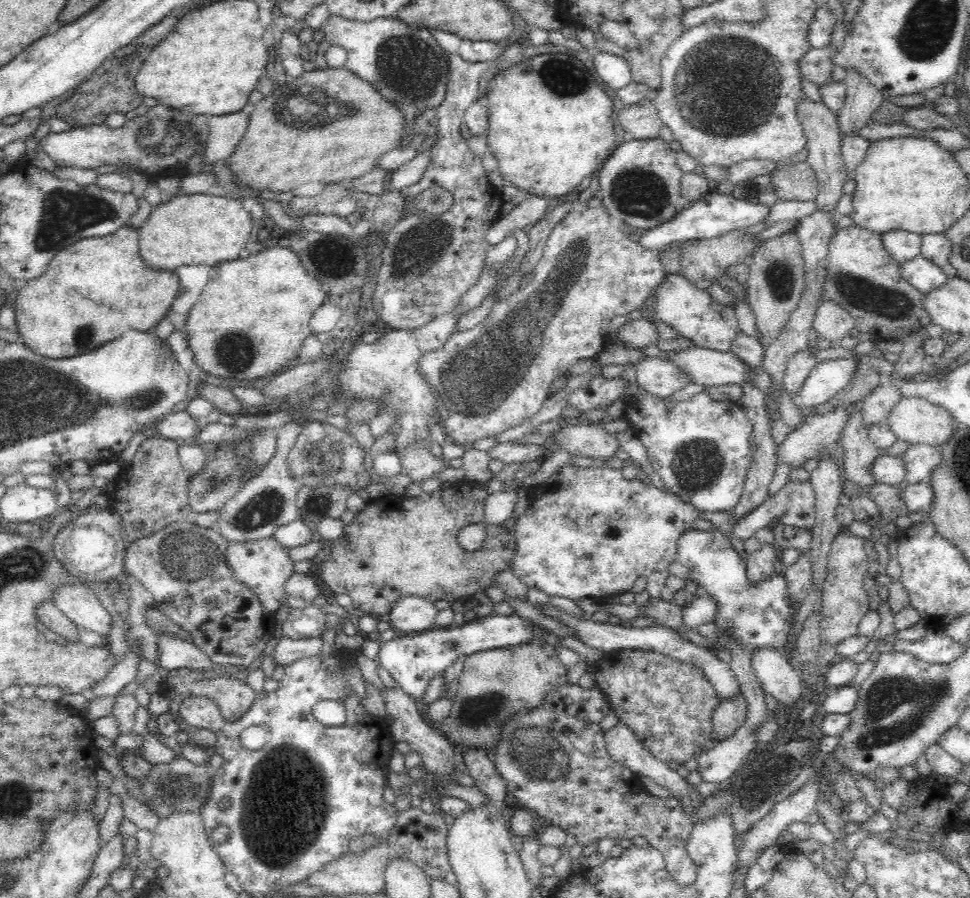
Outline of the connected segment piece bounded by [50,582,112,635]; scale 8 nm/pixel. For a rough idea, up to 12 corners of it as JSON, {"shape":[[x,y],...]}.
{"shape":[[83,584],[52,589],[50,601],[77,627],[106,634],[112,618]]}

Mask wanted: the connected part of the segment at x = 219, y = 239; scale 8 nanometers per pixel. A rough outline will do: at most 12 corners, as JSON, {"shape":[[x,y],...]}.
{"shape":[[176,195],[137,228],[150,268],[236,260],[240,198]]}

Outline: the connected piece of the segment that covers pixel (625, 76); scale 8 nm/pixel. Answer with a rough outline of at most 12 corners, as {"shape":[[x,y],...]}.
{"shape":[[600,50],[593,72],[603,86],[617,91],[631,81],[622,57]]}

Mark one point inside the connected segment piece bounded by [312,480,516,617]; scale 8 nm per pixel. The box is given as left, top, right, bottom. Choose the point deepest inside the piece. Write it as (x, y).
(412, 548)

